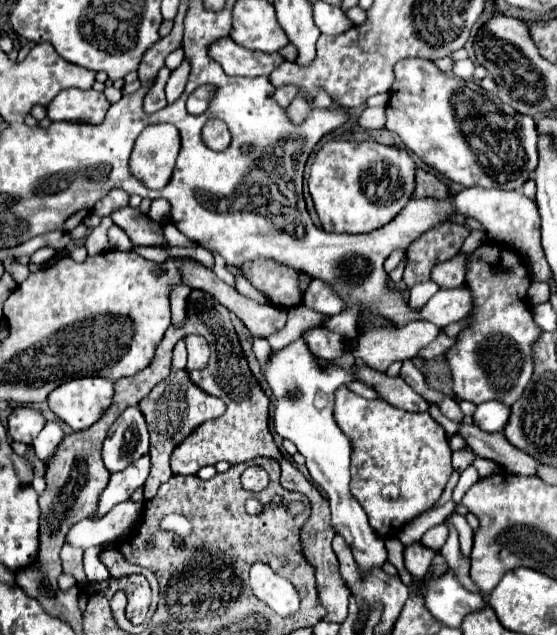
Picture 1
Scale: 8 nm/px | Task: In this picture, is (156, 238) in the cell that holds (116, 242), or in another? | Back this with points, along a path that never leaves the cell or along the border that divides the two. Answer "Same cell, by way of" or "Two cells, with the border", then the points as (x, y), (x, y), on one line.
Two cells, with the border (114, 224), (116, 226), (119, 226), (122, 230), (124, 230), (124, 232), (126, 232), (128, 238), (132, 241), (133, 245)

